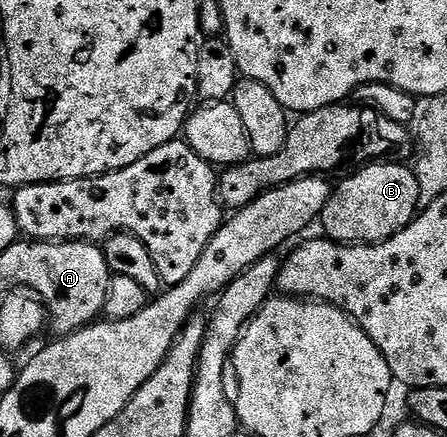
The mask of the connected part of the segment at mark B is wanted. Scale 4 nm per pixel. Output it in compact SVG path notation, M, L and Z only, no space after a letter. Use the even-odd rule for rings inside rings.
M367 165L332 188L331 197L323 208L321 226L330 240L339 241L342 245L376 245L378 241L397 235L397 231L405 228L420 209L419 184L414 168L407 166L406 169L403 165Z

